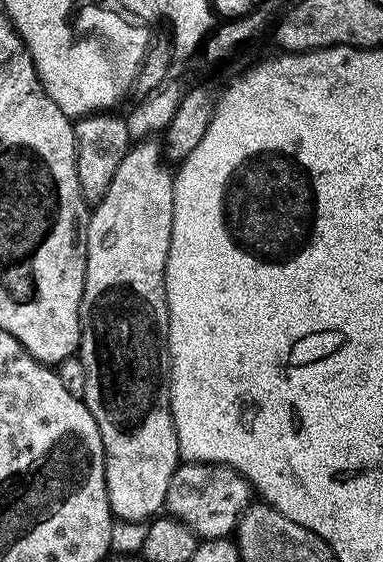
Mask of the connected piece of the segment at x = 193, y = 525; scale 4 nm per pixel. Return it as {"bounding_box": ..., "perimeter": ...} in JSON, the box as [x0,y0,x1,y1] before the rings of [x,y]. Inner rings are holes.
{"bounding_box":[165,461,251,539],"perimeter":[[[203,461],[178,464],[167,487],[165,509],[168,516],[180,521],[186,529],[201,539],[229,537],[234,532],[237,520],[251,504],[251,486],[231,467],[206,465]]]}

